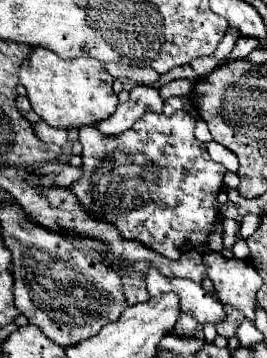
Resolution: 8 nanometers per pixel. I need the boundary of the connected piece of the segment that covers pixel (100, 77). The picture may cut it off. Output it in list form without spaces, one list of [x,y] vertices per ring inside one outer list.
[[[34,48],[32,56],[20,68],[20,84],[26,88],[26,96],[32,110],[52,128],[82,128],[94,126],[116,112],[118,96],[112,90],[114,78],[102,68],[98,60],[76,58],[62,60],[58,54],[46,48]]]

